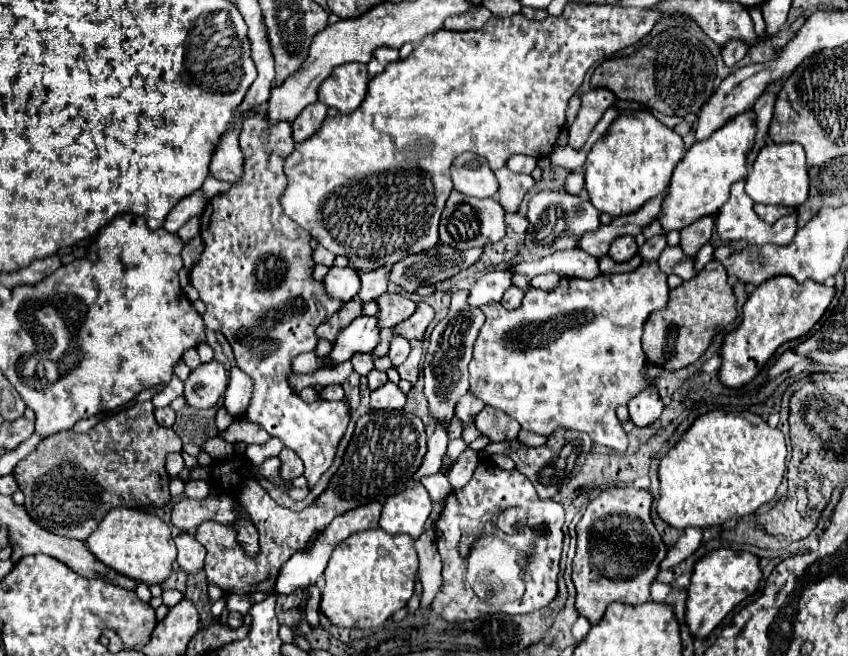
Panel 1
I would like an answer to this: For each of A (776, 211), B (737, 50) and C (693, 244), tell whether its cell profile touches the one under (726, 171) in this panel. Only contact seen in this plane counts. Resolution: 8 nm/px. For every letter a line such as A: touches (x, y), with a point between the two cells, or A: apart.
A: apart
B: apart
C: touches (695, 220)

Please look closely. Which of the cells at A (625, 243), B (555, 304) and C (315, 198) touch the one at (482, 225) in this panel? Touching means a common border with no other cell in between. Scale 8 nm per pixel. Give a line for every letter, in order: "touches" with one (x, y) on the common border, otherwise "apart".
A: apart
B: apart
C: touches (440, 216)

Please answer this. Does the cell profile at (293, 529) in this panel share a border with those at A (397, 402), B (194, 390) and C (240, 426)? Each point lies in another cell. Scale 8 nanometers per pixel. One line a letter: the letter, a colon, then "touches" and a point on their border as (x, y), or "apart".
A: touches (387, 409)
B: apart
C: apart

